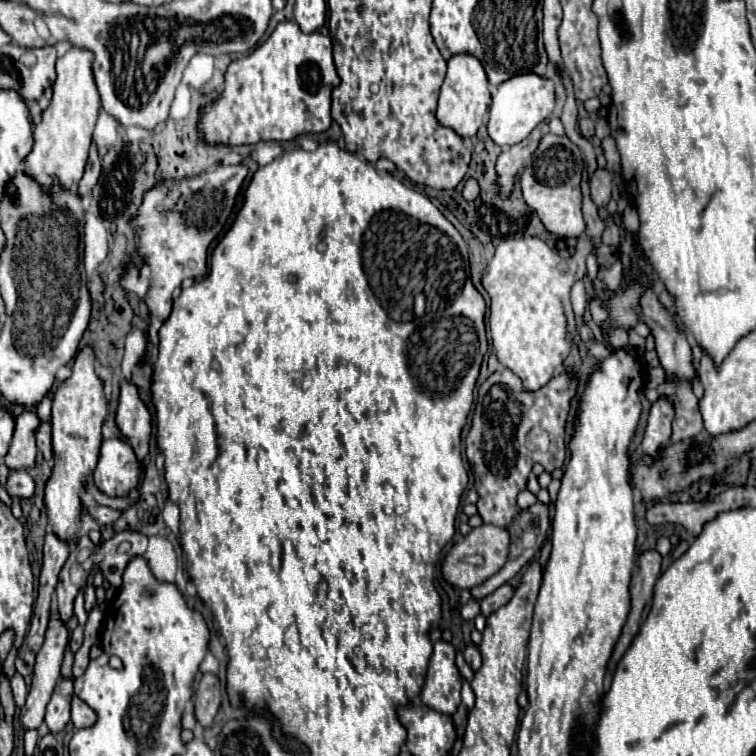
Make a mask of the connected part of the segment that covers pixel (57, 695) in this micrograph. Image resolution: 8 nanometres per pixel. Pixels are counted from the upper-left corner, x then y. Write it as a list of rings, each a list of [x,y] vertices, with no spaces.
[[[62,678],[60,686],[54,690],[50,704],[46,708],[46,726],[52,734],[62,732],[70,722],[70,696],[72,696],[72,678]]]

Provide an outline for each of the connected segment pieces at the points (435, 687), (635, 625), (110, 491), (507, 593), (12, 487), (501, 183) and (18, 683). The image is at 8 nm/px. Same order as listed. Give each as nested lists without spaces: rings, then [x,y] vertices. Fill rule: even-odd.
[[[436,642],[434,654],[430,658],[426,684],[422,688],[420,700],[430,706],[432,710],[438,710],[440,714],[454,714],[460,704],[460,688],[462,678],[454,664],[456,650],[450,642]]]
[[[656,550],[644,552],[636,562],[636,568],[634,568],[634,574],[632,574],[632,582],[630,582],[630,614],[628,614],[624,630],[622,630],[622,634],[620,634],[616,646],[614,646],[612,658],[608,662],[610,670],[616,668],[616,664],[620,662],[624,652],[628,650],[630,642],[638,634],[642,610],[644,610],[646,602],[652,600],[652,588],[656,584],[658,574],[660,574],[660,564],[662,564],[662,558],[660,558],[660,554]]]
[[[104,440],[100,448],[100,460],[94,470],[94,484],[106,496],[128,496],[132,488],[138,488],[140,462],[126,440]]]
[[[504,584],[504,586],[500,586],[498,590],[494,590],[492,594],[488,594],[486,598],[482,598],[482,602],[480,602],[482,614],[484,614],[484,616],[490,616],[494,610],[498,610],[498,608],[504,606],[506,602],[510,602],[512,594],[514,594],[514,588],[512,588],[510,584]]]
[[[14,470],[14,472],[10,472],[10,476],[8,476],[6,492],[8,492],[14,500],[32,498],[32,494],[34,494],[34,480],[30,478],[30,474],[28,474],[26,470]]]
[[[540,126],[522,142],[510,146],[508,150],[504,150],[498,160],[496,160],[496,184],[500,190],[500,198],[510,198],[512,188],[514,188],[514,178],[518,174],[518,170],[526,164],[526,160],[530,160],[530,156],[534,154],[534,150],[538,148],[542,134],[540,134]]]
[[[16,672],[14,674],[14,678],[10,680],[10,686],[12,686],[12,692],[14,692],[14,700],[16,700],[16,706],[20,708],[22,704],[24,704],[24,700],[26,700],[26,694],[28,694],[28,688],[26,688],[26,682],[24,682],[24,678]]]

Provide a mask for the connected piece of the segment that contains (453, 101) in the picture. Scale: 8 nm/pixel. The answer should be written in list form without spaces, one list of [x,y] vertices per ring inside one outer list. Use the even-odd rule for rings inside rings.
[[[454,54],[454,58],[448,60],[448,74],[444,78],[438,98],[438,112],[436,112],[438,122],[450,126],[462,138],[470,138],[484,124],[488,106],[490,106],[490,90],[482,64],[472,54]]]

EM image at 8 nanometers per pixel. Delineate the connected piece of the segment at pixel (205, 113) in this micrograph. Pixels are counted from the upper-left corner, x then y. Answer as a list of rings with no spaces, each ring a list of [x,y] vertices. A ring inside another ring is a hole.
[[[294,20],[280,22],[270,38],[248,56],[234,60],[224,74],[224,90],[220,96],[198,110],[198,132],[206,144],[240,146],[262,140],[294,140],[300,134],[320,134],[330,128],[330,92],[340,78],[332,60],[332,38],[320,32],[304,34]]]

